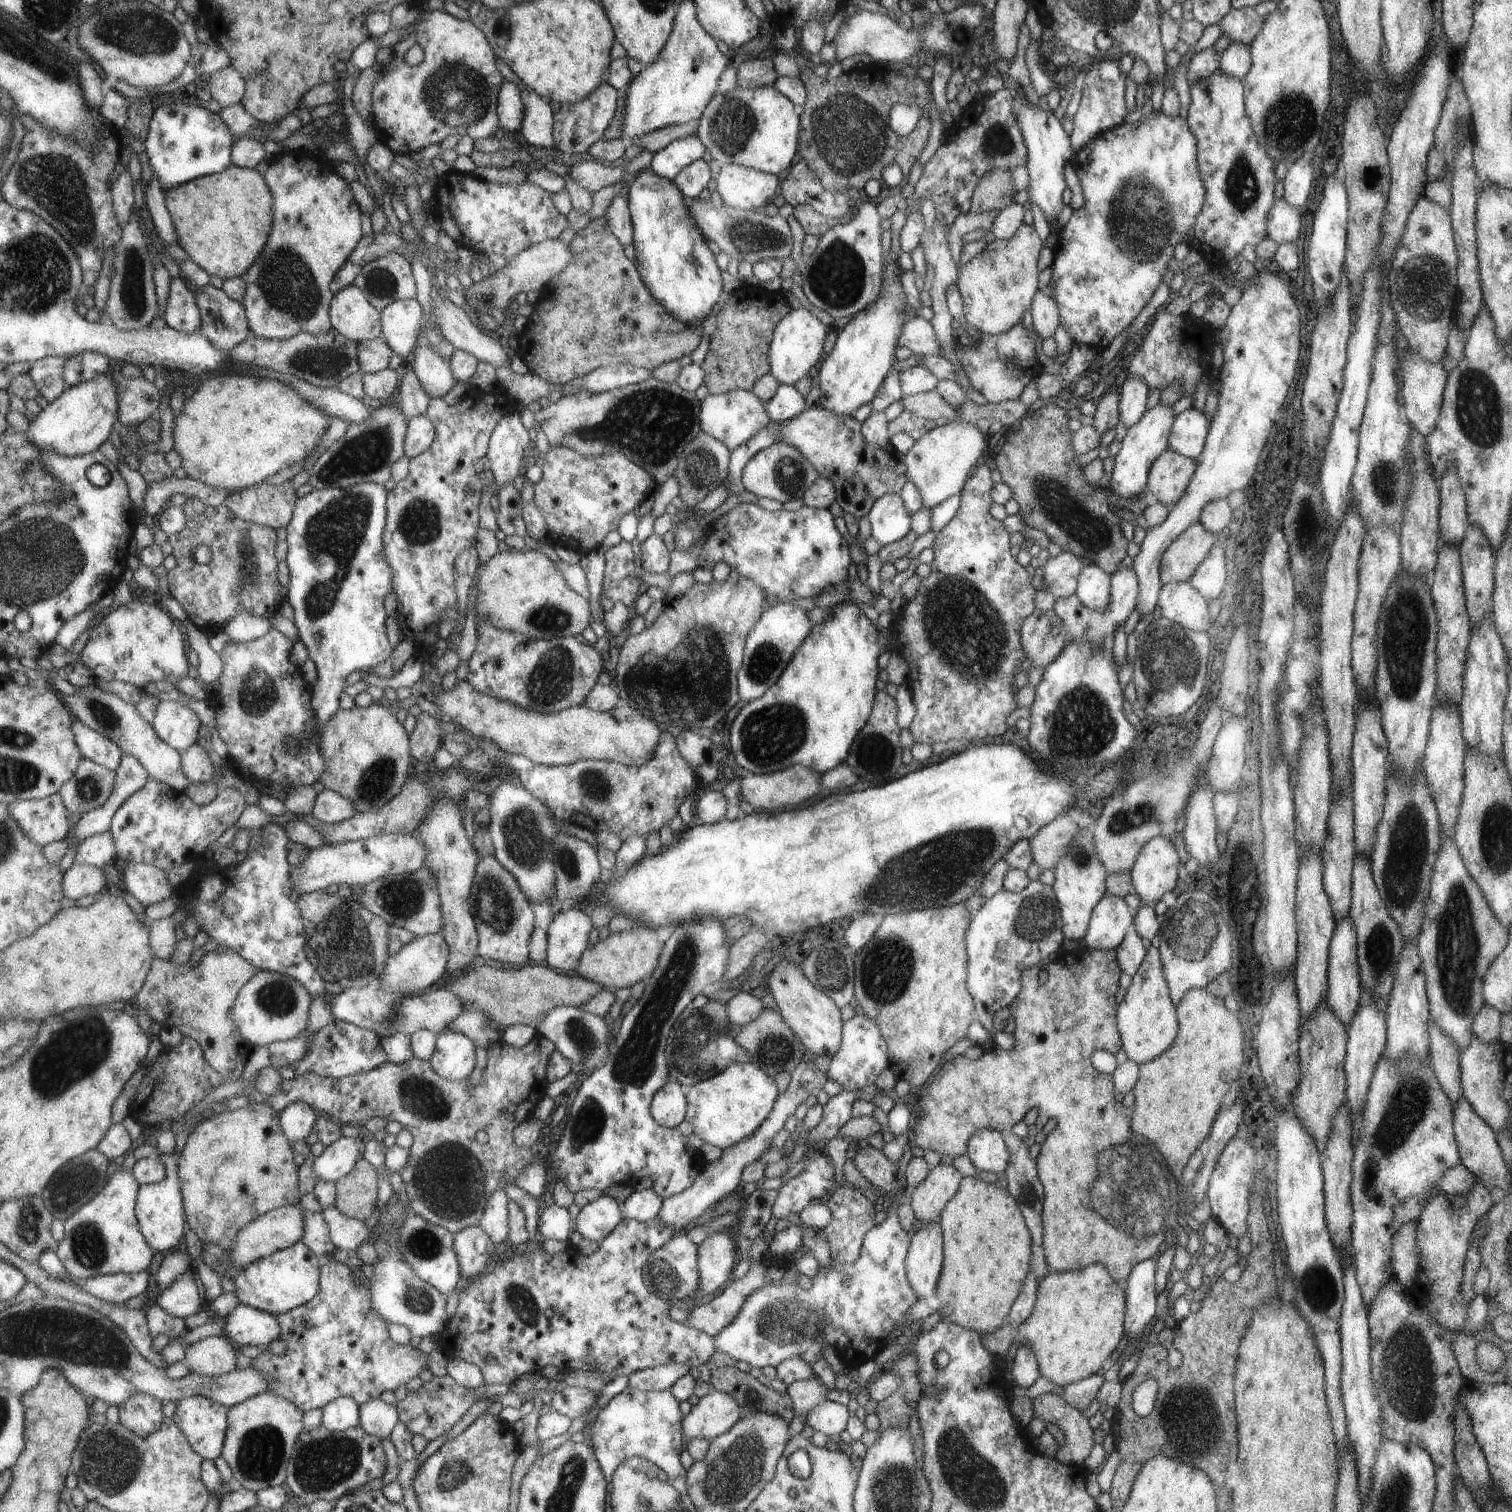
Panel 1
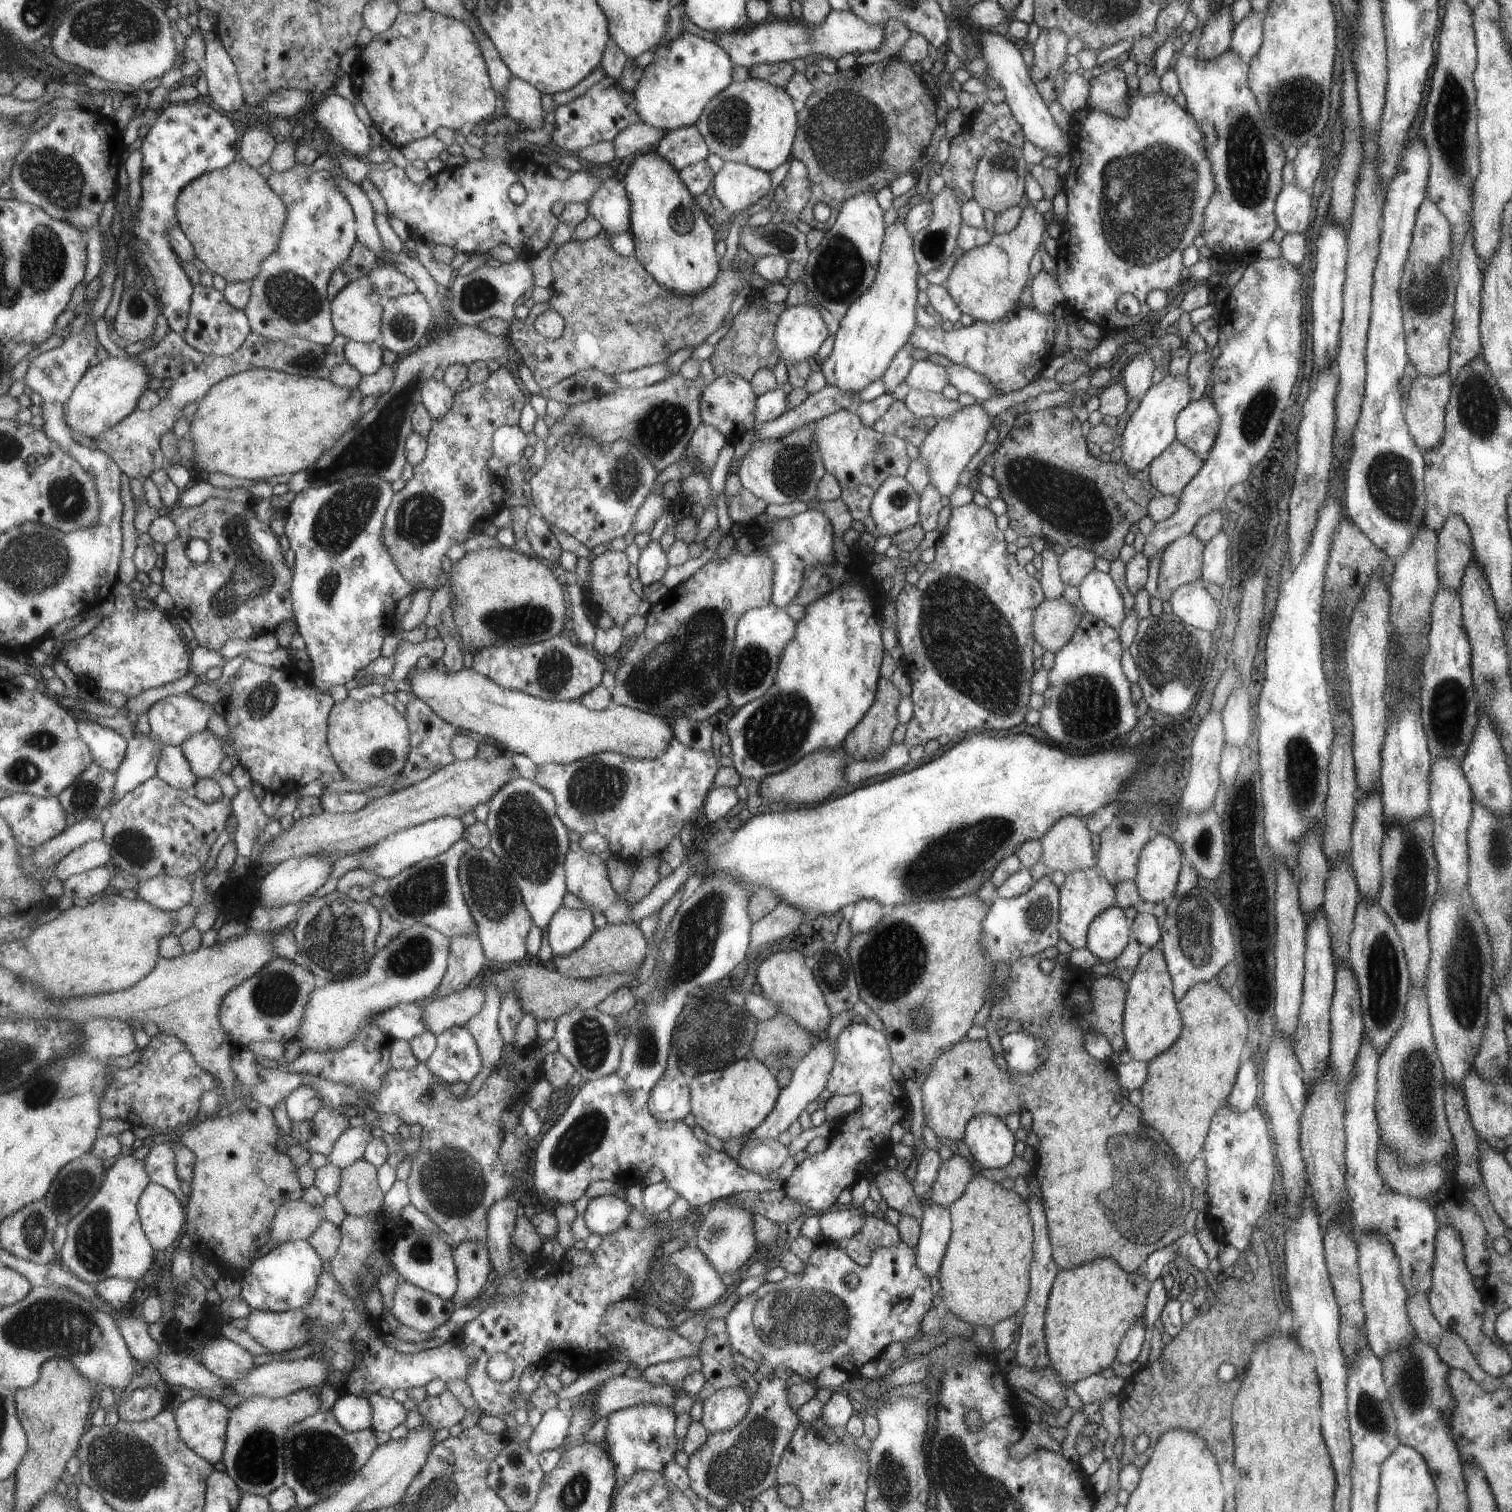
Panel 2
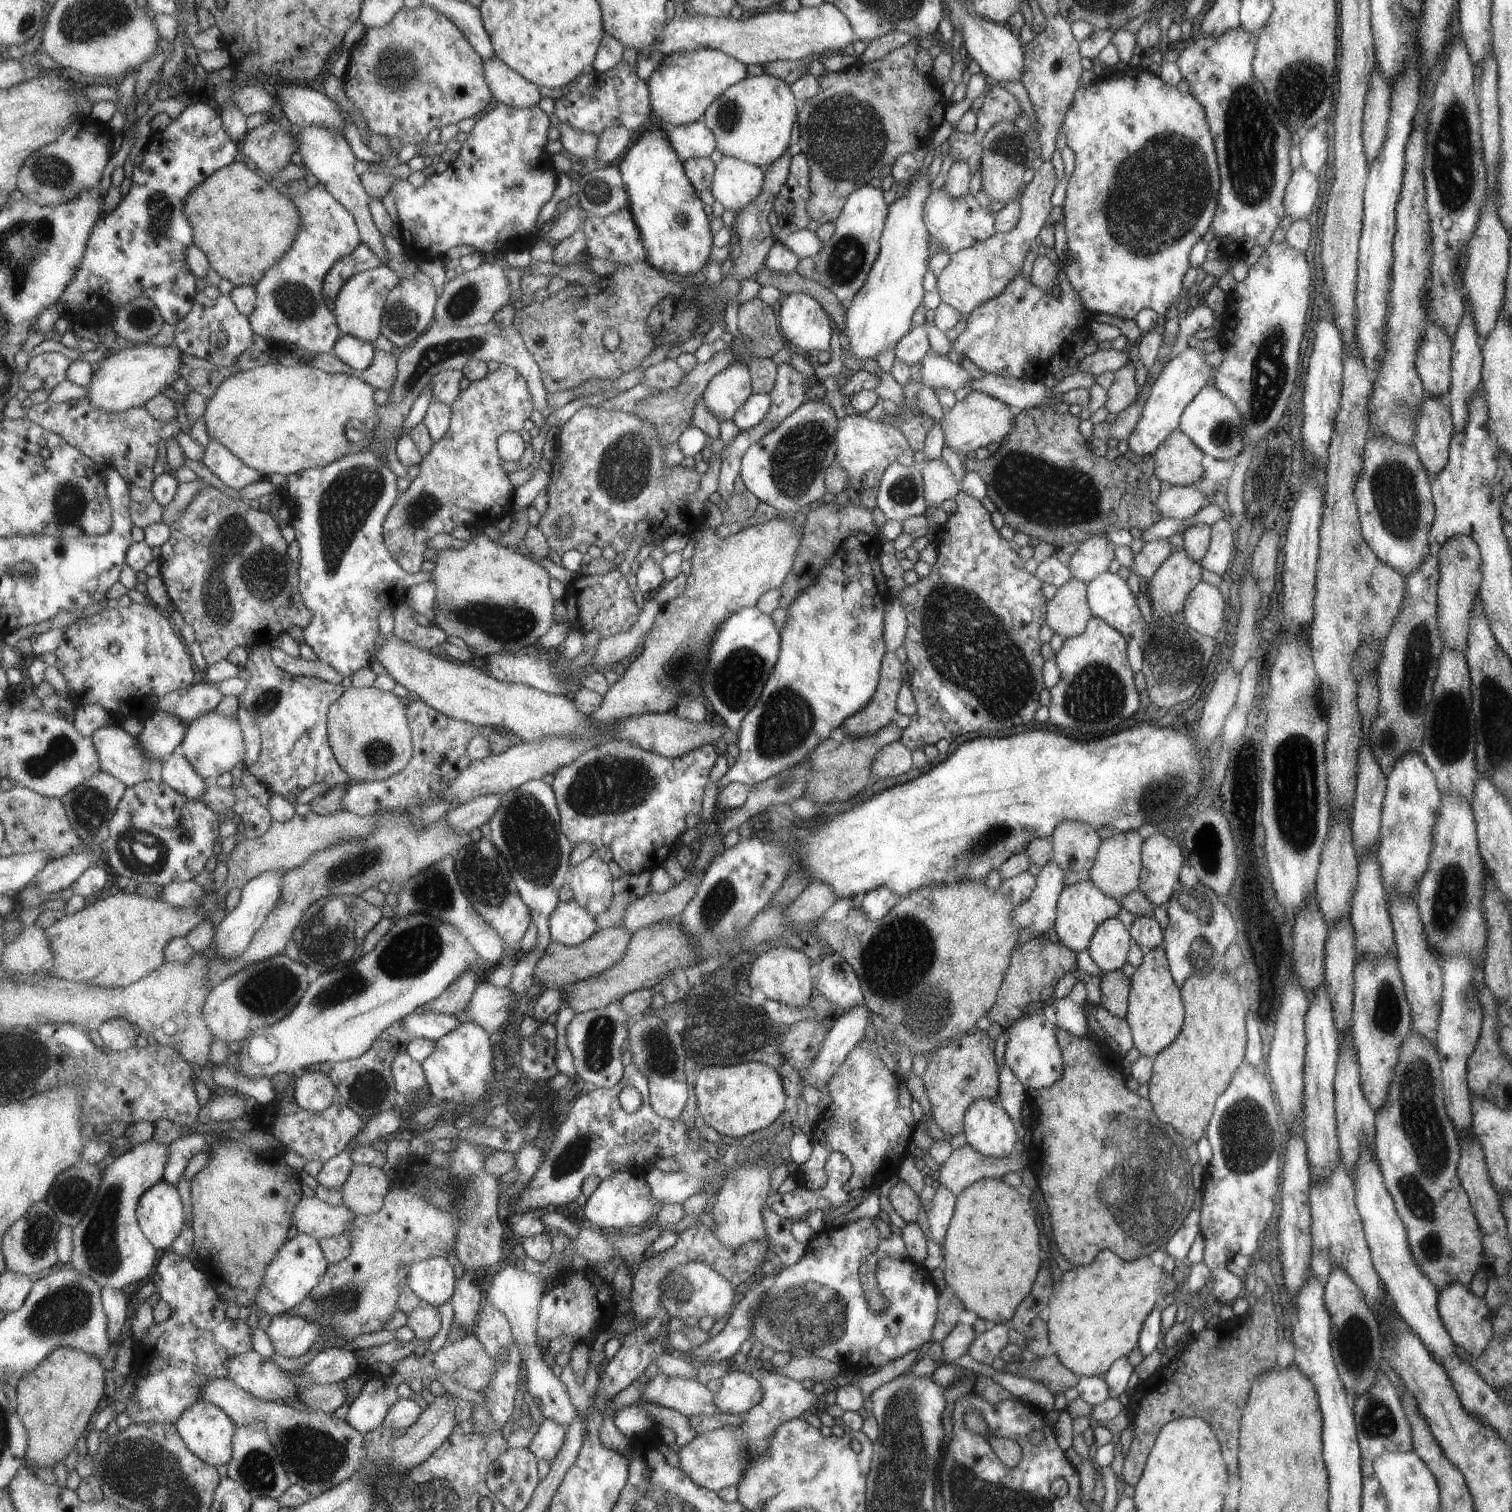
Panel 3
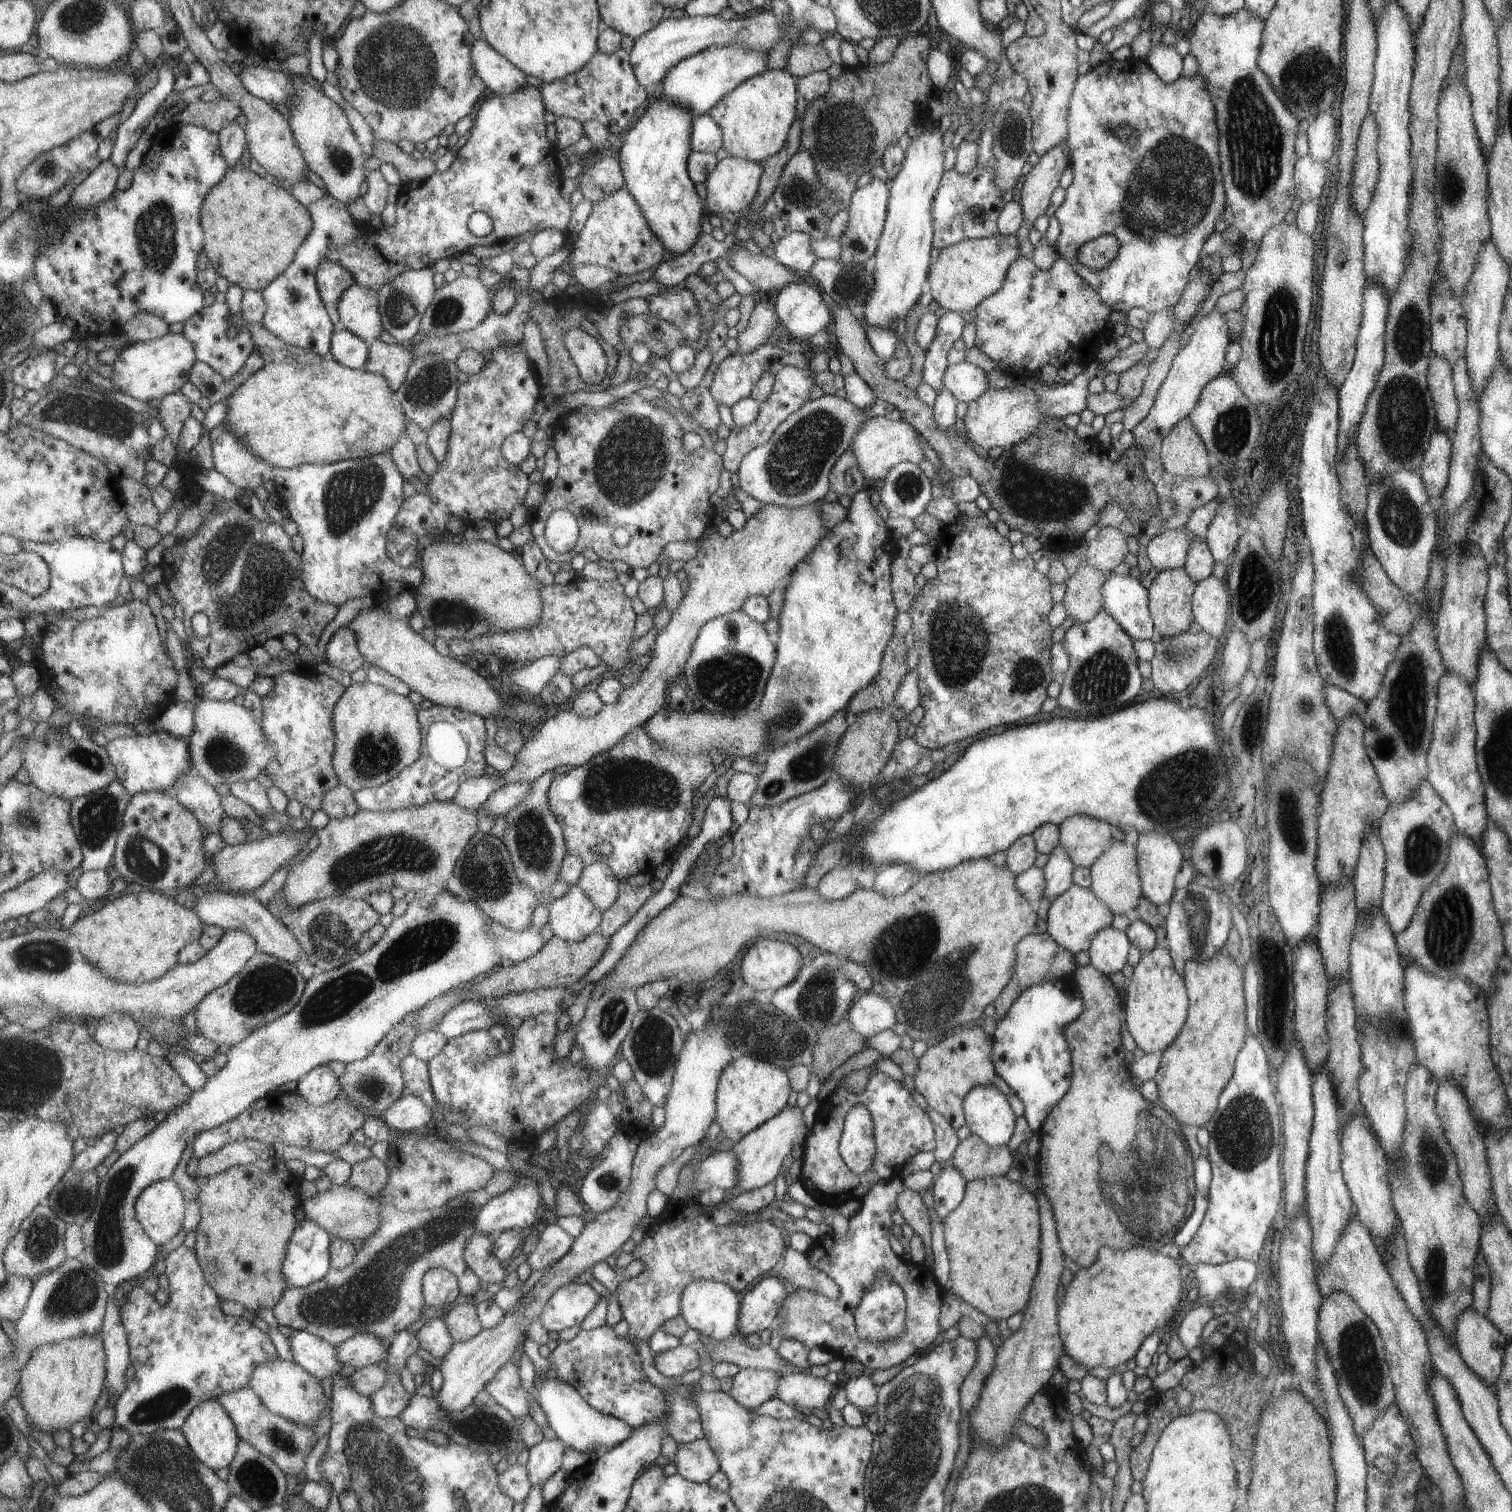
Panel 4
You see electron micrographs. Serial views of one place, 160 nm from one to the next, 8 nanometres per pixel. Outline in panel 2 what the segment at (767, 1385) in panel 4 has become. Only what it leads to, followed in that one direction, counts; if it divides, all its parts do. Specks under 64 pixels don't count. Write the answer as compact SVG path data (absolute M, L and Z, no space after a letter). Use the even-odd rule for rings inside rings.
M741 1388L717 1389L702 1401L699 1422L708 1433L723 1432L736 1426L748 1413L751 1398Z

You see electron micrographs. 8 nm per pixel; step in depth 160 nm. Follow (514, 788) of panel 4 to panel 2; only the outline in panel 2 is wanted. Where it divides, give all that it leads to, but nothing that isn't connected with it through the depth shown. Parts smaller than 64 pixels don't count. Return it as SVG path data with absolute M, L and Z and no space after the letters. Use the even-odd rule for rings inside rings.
M445 816L445 818L437 818L426 824L401 830L395 832L387 838L379 840L377 844L369 846L369 850L363 850L364 857L361 860L361 870L370 871L374 873L378 878L393 880L395 876L398 876L419 864L427 858L433 858L440 856L443 852L450 850L465 834L467 829L461 818L453 818L453 816Z

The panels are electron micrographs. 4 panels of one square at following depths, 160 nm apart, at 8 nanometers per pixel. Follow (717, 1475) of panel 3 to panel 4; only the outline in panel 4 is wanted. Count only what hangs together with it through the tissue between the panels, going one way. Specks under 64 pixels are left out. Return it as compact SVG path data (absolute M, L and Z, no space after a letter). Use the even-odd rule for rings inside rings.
M798 1370L785 1374L779 1380L776 1396L786 1405L799 1406L799 1408L823 1408L823 1405L829 1400L833 1386L825 1381L823 1377L813 1377L807 1372ZM704 1436L678 1444L672 1462L679 1476L694 1483L707 1483L709 1477L720 1470L720 1461Z

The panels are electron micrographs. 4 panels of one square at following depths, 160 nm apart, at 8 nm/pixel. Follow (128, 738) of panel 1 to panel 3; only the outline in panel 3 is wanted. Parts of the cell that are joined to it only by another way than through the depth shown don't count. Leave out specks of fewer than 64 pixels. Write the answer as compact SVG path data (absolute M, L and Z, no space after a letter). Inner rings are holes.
M181 749L163 760L162 772L161 780L190 799L201 801L201 796L208 790L209 781L197 772Z

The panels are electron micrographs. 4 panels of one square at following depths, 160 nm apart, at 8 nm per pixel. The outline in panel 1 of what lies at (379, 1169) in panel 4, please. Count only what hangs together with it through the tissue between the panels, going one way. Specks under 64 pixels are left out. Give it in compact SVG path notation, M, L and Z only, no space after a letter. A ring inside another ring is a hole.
M362 1156L347 1176L336 1182L336 1205L347 1216L367 1220L379 1210L379 1169Z

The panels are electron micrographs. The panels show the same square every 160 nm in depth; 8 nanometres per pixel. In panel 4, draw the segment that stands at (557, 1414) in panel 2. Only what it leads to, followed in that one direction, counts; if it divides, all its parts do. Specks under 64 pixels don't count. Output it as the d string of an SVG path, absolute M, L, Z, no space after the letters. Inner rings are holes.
M559 1437L558 1440L544 1438L539 1444L529 1448L527 1467L533 1485L543 1486L553 1474L561 1470L567 1449Z

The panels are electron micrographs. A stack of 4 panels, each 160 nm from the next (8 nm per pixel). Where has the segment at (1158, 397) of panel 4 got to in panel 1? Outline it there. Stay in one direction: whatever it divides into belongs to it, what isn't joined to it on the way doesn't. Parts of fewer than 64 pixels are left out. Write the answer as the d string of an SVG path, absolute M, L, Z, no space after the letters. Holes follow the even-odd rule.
M1157 403L1126 428L1122 437L1121 447L1114 454L1114 465L1109 477L1109 490L1117 497L1133 498L1141 491L1147 489L1147 478L1149 467L1155 462L1165 449L1168 448L1168 440L1175 420L1172 406L1169 404Z

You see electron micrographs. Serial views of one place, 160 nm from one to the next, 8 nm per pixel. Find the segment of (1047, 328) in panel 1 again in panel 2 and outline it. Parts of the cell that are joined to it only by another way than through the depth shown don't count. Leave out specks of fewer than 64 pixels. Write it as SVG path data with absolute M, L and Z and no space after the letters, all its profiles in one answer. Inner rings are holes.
M1041 269L1031 280L1031 305L1041 314L1052 314L1061 302L1062 294L1056 278Z

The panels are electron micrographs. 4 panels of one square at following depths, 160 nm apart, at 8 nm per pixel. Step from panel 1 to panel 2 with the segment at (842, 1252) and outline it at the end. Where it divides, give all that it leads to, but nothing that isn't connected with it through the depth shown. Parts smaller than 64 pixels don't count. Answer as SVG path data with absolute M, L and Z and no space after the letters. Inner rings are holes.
M864 1213L861 1228L839 1245L841 1245L843 1252L857 1265L865 1266L869 1263L871 1252L875 1248L891 1246L891 1244L899 1242L900 1237L896 1226L885 1224L883 1220L871 1216L869 1213Z

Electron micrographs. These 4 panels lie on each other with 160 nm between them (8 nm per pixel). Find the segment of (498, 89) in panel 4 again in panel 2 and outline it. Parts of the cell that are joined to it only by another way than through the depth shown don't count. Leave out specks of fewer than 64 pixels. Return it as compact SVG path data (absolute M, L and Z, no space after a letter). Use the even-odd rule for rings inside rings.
M513 75L505 92L505 112L517 120L522 129L535 131L545 124L545 110L541 104L541 92L529 82Z

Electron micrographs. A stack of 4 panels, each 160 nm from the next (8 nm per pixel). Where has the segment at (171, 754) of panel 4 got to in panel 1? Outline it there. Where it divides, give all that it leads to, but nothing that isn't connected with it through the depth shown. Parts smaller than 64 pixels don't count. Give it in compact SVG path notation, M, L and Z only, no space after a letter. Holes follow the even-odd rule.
M76 718L73 725L81 752L105 768L116 771L124 758L124 750L107 735L89 728L81 719Z

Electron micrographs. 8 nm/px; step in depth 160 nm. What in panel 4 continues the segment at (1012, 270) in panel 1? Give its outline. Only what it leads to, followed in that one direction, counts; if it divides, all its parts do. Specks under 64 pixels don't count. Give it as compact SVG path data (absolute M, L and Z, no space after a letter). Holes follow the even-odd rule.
M1061 145L1052 146L1045 154L1038 158L1038 162L1032 166L1029 173L1025 175L1021 186L1019 204L1022 208L1022 215L1026 222L1032 225L1037 218L1044 214L1045 208L1049 206L1049 196L1057 188L1061 172L1067 168L1067 158L1063 156ZM995 235L984 239L965 239L942 248L929 267L927 291L938 306L947 311L973 312L986 297L1000 290L1008 268L1017 260L1015 235Z

